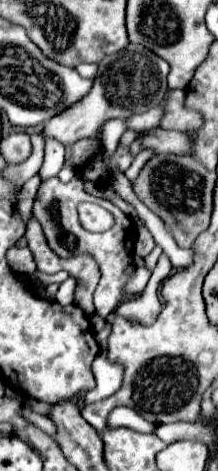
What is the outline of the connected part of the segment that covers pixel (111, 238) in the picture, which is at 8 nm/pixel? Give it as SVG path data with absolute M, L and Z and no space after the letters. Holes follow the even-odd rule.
M54 177L54 183L40 185L32 213L40 221L40 225L44 229L44 235L48 239L48 245L56 255L60 255L60 257L90 255L98 263L102 277L100 277L98 291L96 291L96 297L94 297L94 307L96 307L96 313L100 317L106 317L122 301L128 299L126 283L134 275L136 263L134 263L134 223L132 223L130 217L126 217L126 213L122 213L114 203L86 193L84 191L84 181L80 177L74 177L70 183L62 183L58 177ZM82 201L92 201L92 203L98 203L98 205L106 207L116 217L114 227L110 231L104 231L104 233L86 231L80 225L78 211L76 211L76 207Z

